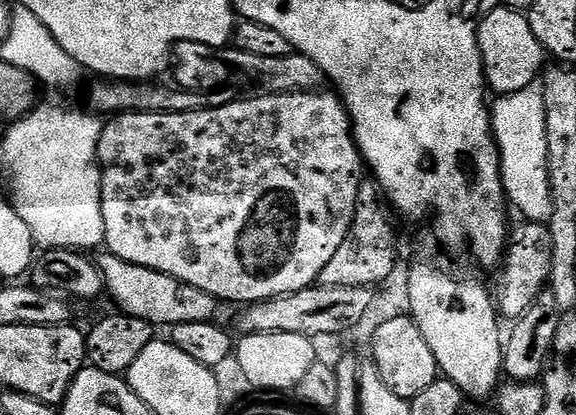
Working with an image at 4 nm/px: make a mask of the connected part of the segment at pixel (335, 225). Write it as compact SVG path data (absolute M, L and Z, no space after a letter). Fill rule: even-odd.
M326 91L258 94L262 96L254 96L251 100L231 99L216 108L201 108L195 112L123 112L115 115L111 119L114 121L103 127L96 161L102 169L105 251L116 258L124 258L124 262L160 270L160 274L168 274L180 282L188 282L188 286L196 286L196 290L212 294L219 302L231 300L237 306L309 288L321 277L324 266L328 266L336 250L340 250L340 242L344 242L350 232L356 194L364 179L362 151L354 140L354 126L346 106L333 91Z

